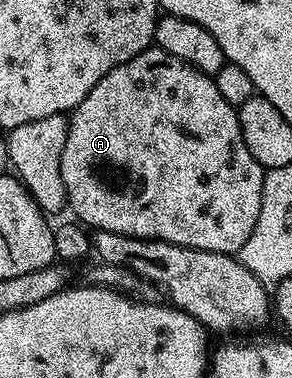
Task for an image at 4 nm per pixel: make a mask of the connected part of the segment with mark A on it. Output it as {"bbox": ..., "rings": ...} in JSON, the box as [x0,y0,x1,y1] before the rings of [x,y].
{"bbox":[60,45,266,255],"rings":[[[151,45],[147,51],[141,51],[136,57],[132,57],[132,61],[124,61],[124,65],[120,65],[116,69],[112,69],[112,73],[108,73],[102,80],[97,83],[88,93],[88,97],[84,97],[84,101],[80,101],[80,105],[75,107],[69,116],[70,128],[68,129],[68,141],[64,141],[64,153],[60,157],[60,173],[64,177],[64,189],[66,190],[66,202],[69,210],[75,211],[77,218],[81,220],[87,228],[94,231],[107,231],[108,233],[120,233],[126,235],[130,239],[159,239],[160,241],[168,241],[176,245],[184,245],[192,249],[204,249],[205,251],[215,251],[216,253],[224,253],[225,255],[234,255],[244,245],[244,241],[248,241],[248,237],[252,233],[252,229],[256,229],[256,221],[260,217],[260,205],[262,204],[262,190],[264,189],[264,181],[266,176],[264,169],[256,161],[256,157],[252,157],[252,153],[248,153],[248,145],[244,145],[244,137],[240,133],[240,121],[238,120],[238,112],[228,101],[224,101],[224,96],[220,94],[220,89],[216,89],[213,78],[204,73],[200,73],[191,63],[180,61],[180,57],[172,57],[172,53],[168,53],[164,49],[160,49],[156,45]]]}

